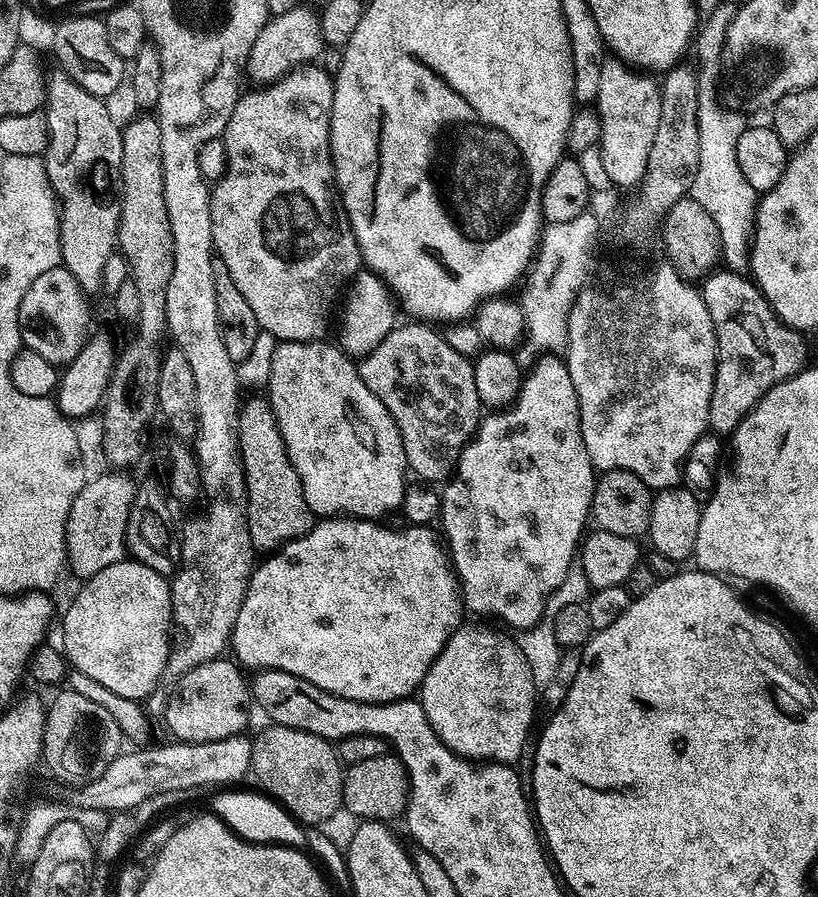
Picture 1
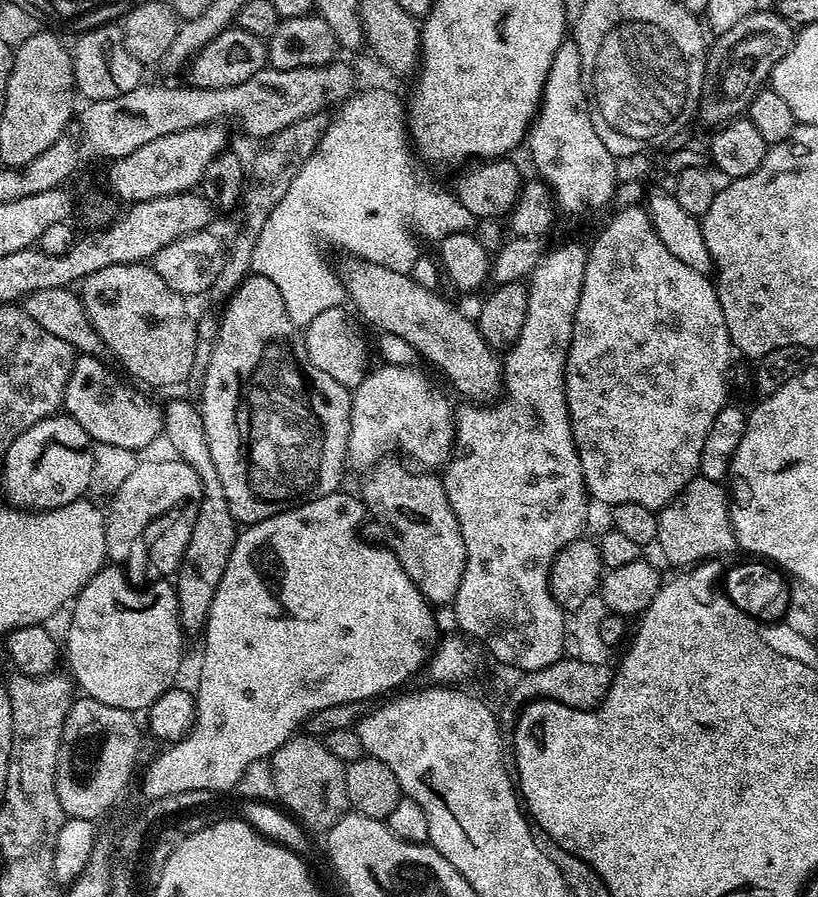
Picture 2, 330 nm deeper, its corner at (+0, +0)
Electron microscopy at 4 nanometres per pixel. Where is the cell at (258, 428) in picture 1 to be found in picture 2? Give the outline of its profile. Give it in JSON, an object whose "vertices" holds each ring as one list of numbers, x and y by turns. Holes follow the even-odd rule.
{"vertices":[[249,274,238,286,227,303,223,305,224,317,220,320,220,329,216,332,216,345,208,356,208,365,204,368,204,385,200,388,198,409,202,424,205,427,206,442,209,443,210,457,221,479,225,490,226,501,229,502,230,513,237,525,257,524,279,512,296,508,300,504,310,502,314,498,322,498,326,494,337,491,341,487,340,479,344,476,344,468,348,464,348,435,352,425,352,392,349,388,330,378,325,371,318,369,310,360,301,329,286,314,286,302,282,302,282,294,278,294,278,286,270,282,270,278]]}

